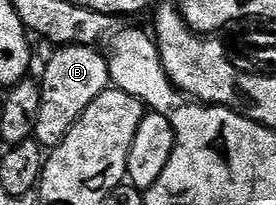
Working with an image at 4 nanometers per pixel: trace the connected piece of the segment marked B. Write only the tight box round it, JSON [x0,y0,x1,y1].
[35,44,110,150]

